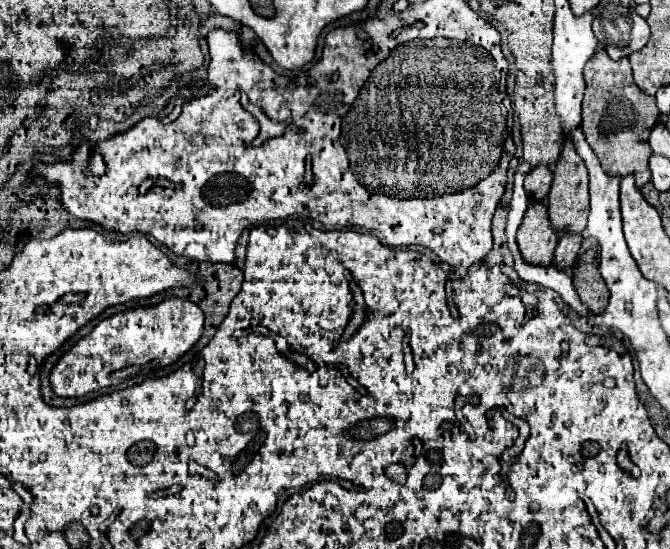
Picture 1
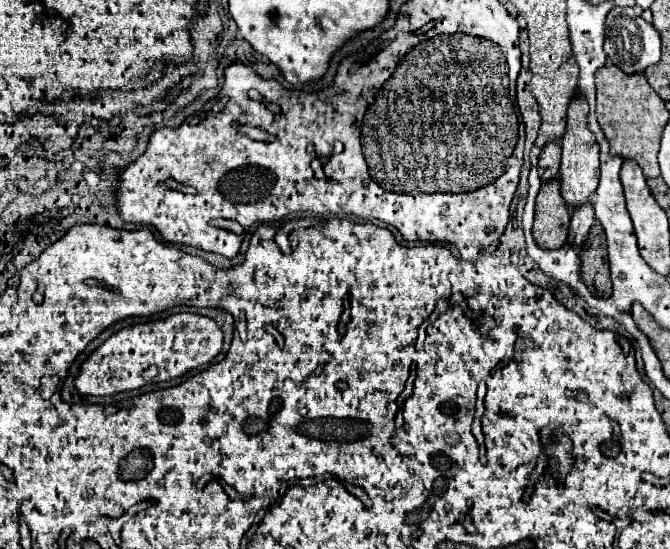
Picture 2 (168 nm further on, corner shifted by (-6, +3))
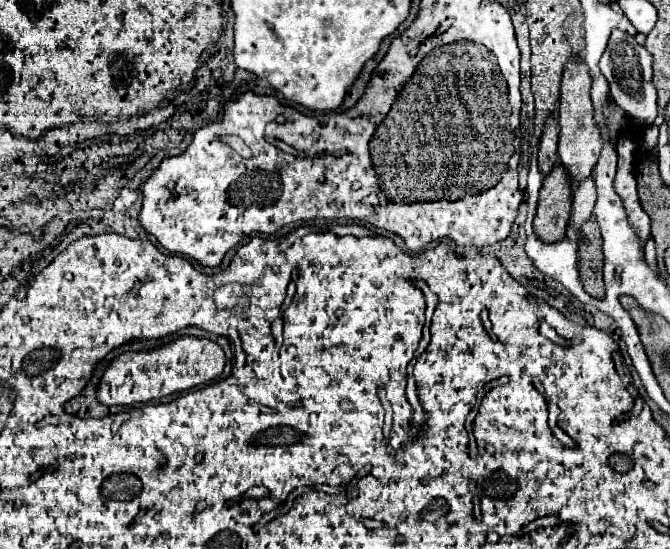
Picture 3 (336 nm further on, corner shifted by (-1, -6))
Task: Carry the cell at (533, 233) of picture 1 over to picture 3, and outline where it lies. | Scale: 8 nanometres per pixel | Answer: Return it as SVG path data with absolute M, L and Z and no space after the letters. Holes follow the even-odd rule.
M557 165L543 181L539 191L537 215L533 231L545 243L557 243L565 237L571 211L571 183L561 165Z

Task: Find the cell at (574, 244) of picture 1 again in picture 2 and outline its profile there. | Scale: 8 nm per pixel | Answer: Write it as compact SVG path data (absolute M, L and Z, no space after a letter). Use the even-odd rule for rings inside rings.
M586 202L572 212L570 220L570 232L568 232L568 244L570 246L580 246L594 222L594 206L592 202Z

